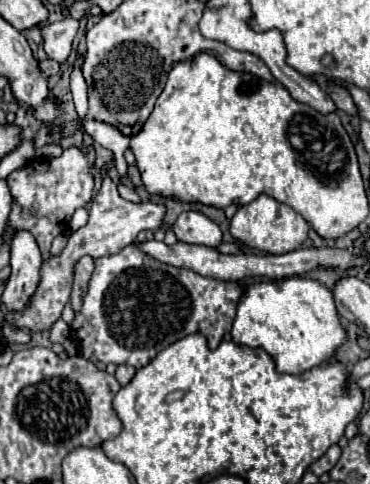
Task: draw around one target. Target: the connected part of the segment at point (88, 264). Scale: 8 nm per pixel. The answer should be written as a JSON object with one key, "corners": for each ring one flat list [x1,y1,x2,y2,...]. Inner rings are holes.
{"corners":[[82,257,74,265,74,285,72,285,72,307,74,307,74,311,80,309,82,297,84,297,86,287,88,287,88,279,92,275,92,269,94,269,92,257]]}

